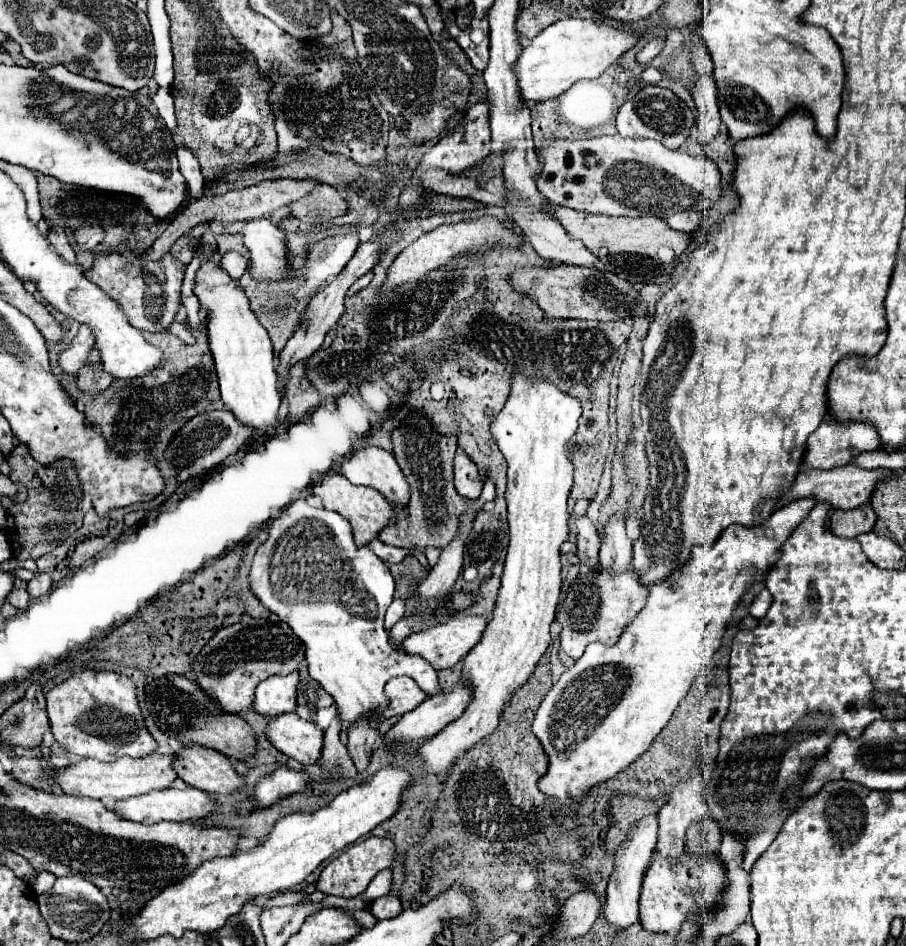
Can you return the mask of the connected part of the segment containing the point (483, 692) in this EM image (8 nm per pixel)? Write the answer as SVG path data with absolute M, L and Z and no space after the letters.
M517 373L513 377L513 387L509 401L503 411L491 425L491 433L509 463L507 471L507 507L509 507L509 549L505 559L505 571L501 577L501 589L497 595L497 605L493 609L493 617L485 629L481 641L467 653L463 665L463 683L473 687L473 699L467 711L453 723L449 723L441 733L421 745L419 755L425 757L425 769L429 773L445 773L451 769L453 761L471 749L477 741L493 733L499 725L499 717L515 689L519 689L529 675L533 673L537 661L545 653L551 643L549 627L555 619L555 609L561 595L561 563L559 563L559 547L567 541L567 499L573 487L573 465L567 457L567 441L577 431L577 421L581 417L581 403L567 393L561 393L553 383L545 379L533 379Z

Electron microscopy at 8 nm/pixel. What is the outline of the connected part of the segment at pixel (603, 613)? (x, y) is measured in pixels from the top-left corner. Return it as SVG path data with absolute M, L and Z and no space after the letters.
M601 567L593 569L587 575L579 575L577 581L571 585L571 589L565 593L561 609L559 609L559 623L563 627L563 631L561 631L561 649L577 661L583 655L585 647L593 641L599 641L599 643L605 643L605 645L615 645L619 641L619 637L623 635L623 631L627 629L627 625L643 609L647 593L649 591L639 583L639 577L633 569L627 569L625 573L621 573L617 577L613 577L611 573L605 573L605 569L601 569Z

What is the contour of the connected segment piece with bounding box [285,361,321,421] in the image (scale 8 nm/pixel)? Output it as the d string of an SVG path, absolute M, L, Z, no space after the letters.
M299 361L291 373L289 373L289 383L285 397L289 399L289 417L293 421L303 419L309 415L317 405L321 405L321 397L313 385L309 385L309 379L305 375L305 361Z

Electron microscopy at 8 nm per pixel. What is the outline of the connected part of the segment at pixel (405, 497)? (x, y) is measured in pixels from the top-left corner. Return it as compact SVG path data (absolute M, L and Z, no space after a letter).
M379 447L359 449L349 459L345 459L341 473L353 485L377 489L389 503L397 503L401 507L409 505L409 483L405 481L401 467L389 451L383 451Z

